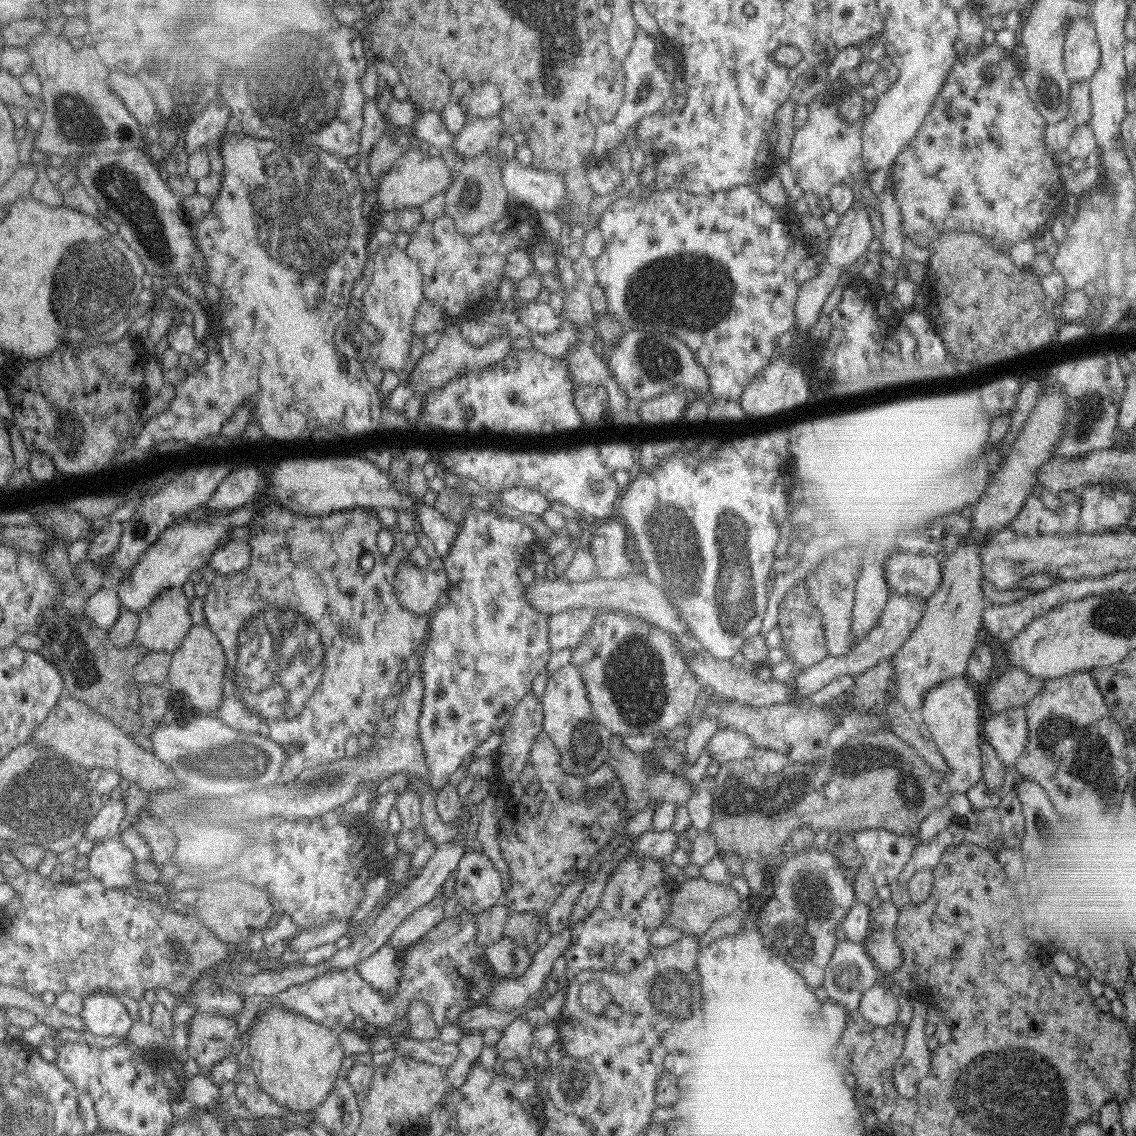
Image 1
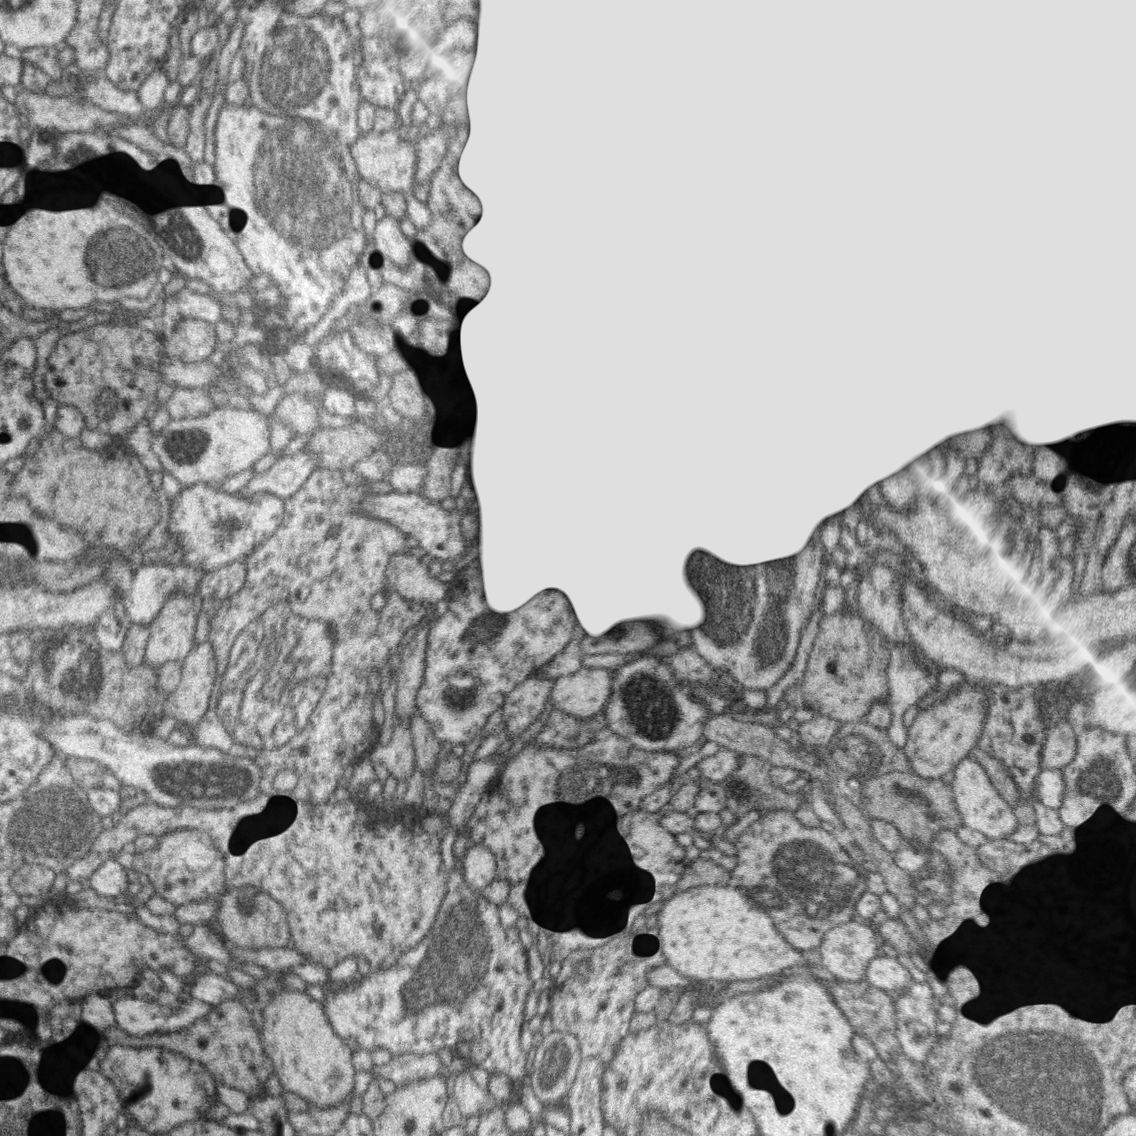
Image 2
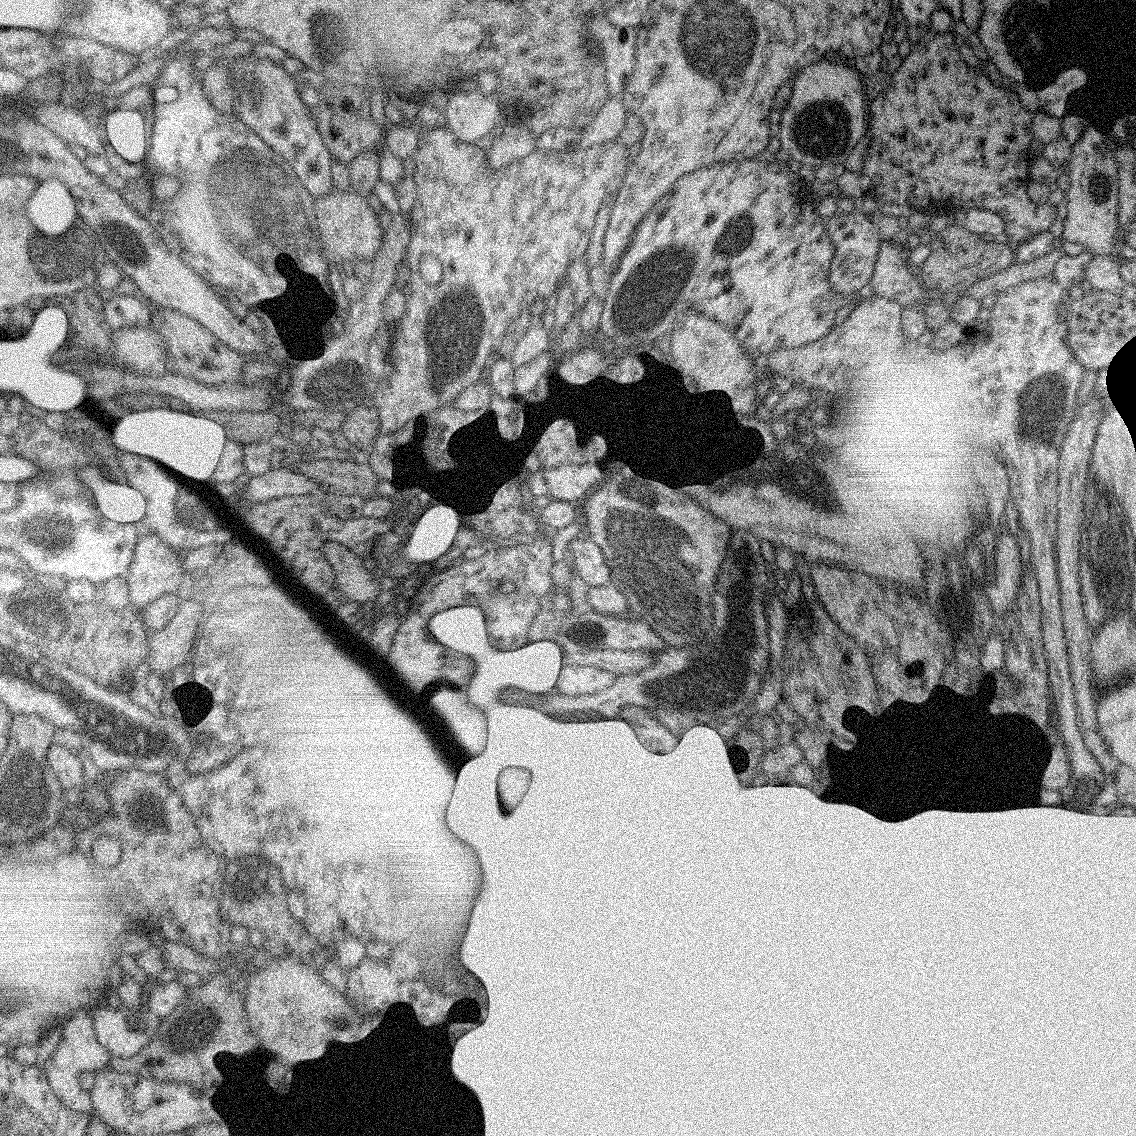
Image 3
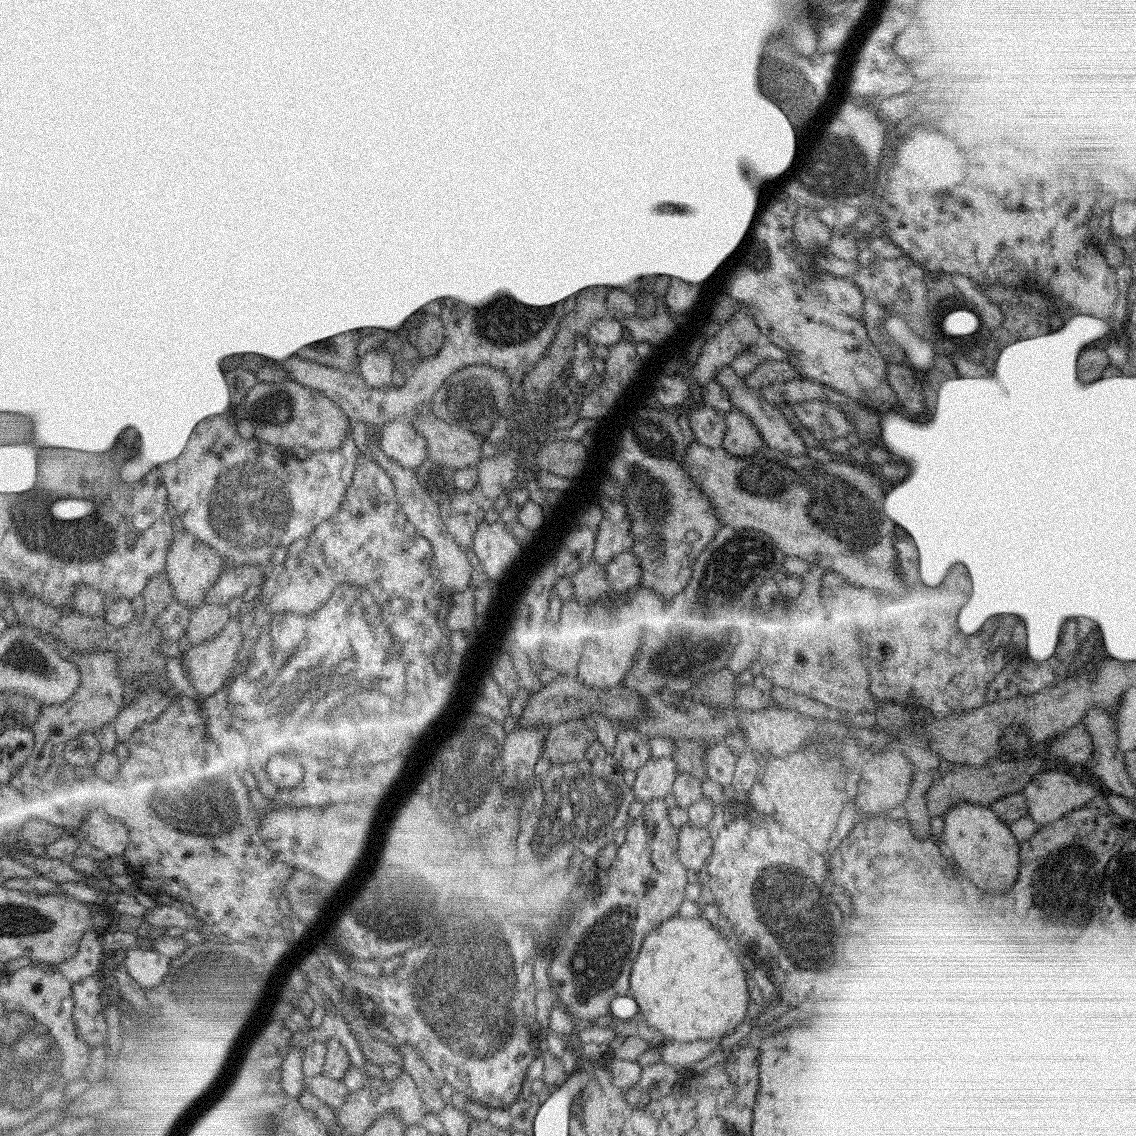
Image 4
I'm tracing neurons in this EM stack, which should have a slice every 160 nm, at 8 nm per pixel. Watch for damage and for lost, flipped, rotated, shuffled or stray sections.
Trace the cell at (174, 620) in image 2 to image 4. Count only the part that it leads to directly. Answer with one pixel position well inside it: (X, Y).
(192, 568)

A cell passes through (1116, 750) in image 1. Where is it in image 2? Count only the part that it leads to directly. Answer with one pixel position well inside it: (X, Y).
(1101, 787)

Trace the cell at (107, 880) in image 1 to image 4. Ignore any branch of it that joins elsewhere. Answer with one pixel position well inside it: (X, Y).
(106, 833)

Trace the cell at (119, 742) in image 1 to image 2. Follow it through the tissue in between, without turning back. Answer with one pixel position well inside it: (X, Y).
(89, 775)

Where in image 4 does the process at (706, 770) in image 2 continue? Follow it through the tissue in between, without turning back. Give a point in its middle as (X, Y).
(656, 780)

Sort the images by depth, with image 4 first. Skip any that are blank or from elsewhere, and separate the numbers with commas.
4, 3, 2, 1

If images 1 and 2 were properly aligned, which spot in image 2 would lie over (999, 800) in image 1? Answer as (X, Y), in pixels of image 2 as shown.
(1023, 841)

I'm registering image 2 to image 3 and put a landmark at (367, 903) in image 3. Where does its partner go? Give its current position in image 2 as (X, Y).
(361, 944)

